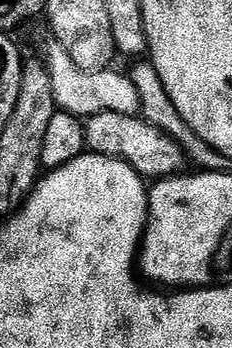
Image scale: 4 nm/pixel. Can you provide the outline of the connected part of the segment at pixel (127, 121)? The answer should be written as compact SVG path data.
M125 113L88 115L83 125L83 133L87 142L87 151L90 154L125 161L138 175L142 175L144 180L158 181L174 177L184 170L183 148L164 131L149 125L139 115L126 115Z

